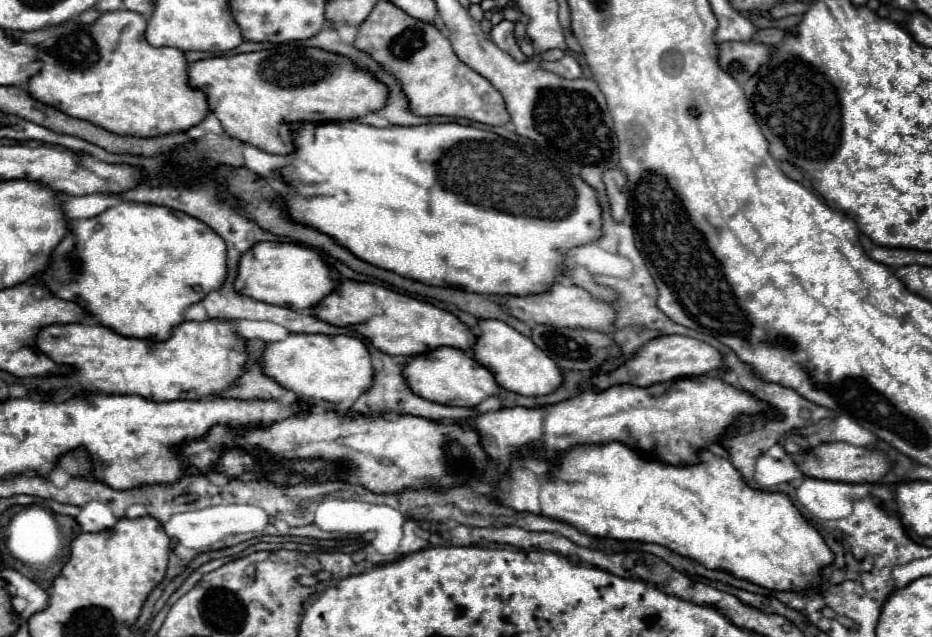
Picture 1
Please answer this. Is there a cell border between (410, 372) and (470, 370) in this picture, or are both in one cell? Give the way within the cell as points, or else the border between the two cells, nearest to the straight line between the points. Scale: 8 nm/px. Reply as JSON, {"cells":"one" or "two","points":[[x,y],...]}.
{"cells":"one","points":[[440,370]]}

